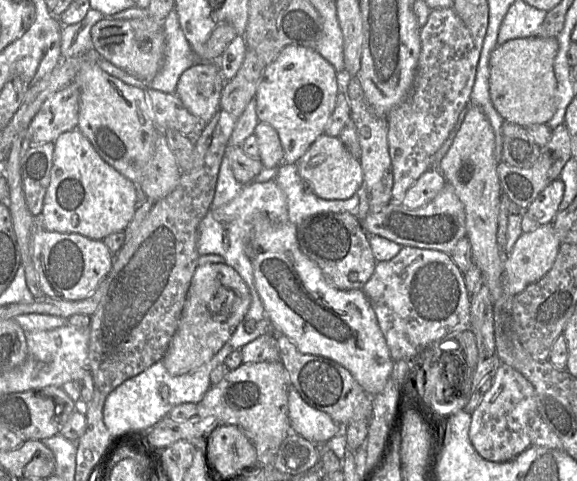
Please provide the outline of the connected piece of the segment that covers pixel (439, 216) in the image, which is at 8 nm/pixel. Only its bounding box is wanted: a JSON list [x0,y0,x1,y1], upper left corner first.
[360,183,466,255]

